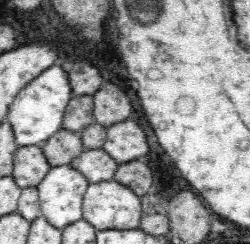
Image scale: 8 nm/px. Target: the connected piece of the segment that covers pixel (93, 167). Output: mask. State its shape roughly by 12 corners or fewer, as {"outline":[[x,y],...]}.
{"outline":[[104,149],[84,150],[71,169],[87,183],[114,179],[119,163]]}

